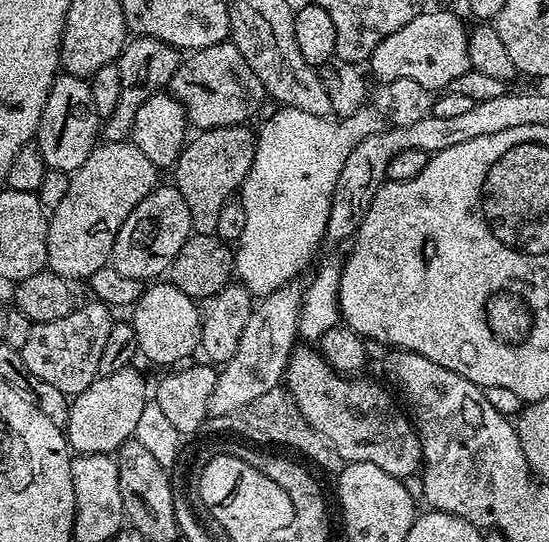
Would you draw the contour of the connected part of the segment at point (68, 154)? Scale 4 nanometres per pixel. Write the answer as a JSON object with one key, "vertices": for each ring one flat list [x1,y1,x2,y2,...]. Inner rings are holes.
{"vertices":[[66,72,60,73,49,88,37,131,37,145,47,169,73,172,81,168,81,164,85,164,85,160,95,149,100,134,101,119,97,108,93,108,90,81]]}

